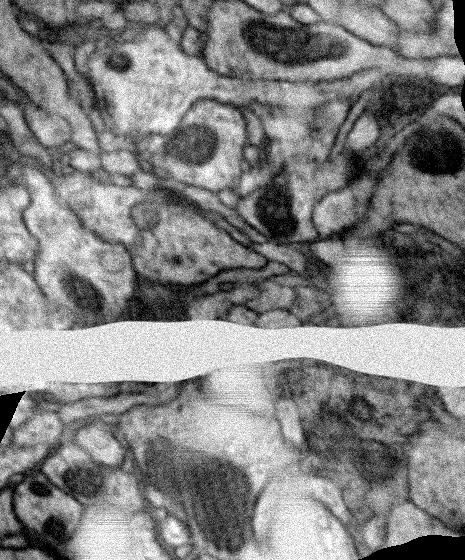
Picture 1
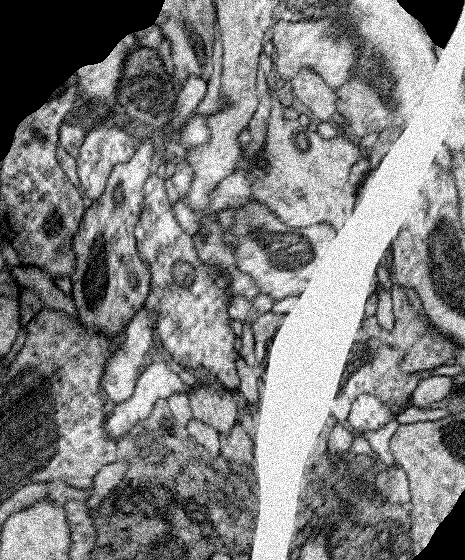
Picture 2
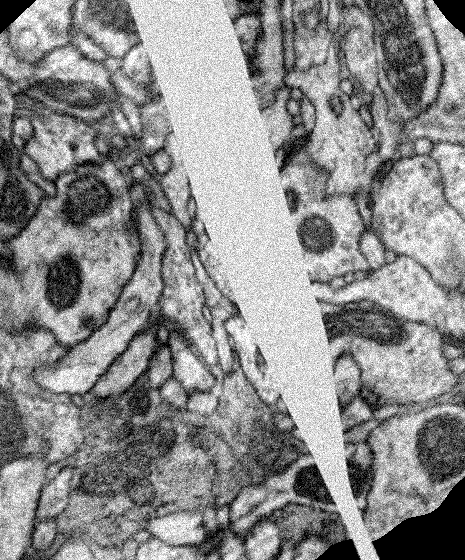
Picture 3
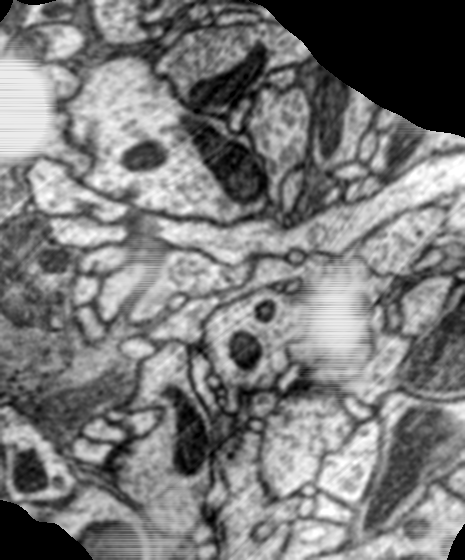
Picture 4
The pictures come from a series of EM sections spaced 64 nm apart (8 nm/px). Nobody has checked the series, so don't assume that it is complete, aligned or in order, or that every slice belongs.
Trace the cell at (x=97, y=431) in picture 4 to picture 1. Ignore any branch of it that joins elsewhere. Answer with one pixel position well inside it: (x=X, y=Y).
(x=330, y=252)

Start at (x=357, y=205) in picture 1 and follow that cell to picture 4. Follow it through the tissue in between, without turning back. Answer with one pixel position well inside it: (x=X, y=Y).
(x=139, y=422)

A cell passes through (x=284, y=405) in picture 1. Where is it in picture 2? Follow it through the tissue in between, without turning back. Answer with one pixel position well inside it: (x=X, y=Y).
(x=111, y=476)

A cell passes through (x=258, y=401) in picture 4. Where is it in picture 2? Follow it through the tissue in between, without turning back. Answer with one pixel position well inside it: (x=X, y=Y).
(x=384, y=316)

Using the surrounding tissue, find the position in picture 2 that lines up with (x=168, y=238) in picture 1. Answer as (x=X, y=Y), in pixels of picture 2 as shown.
(x=188, y=308)

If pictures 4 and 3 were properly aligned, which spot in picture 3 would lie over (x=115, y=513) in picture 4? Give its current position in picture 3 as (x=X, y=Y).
(x=416, y=423)

